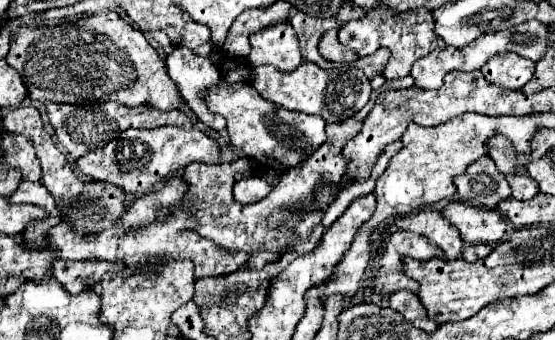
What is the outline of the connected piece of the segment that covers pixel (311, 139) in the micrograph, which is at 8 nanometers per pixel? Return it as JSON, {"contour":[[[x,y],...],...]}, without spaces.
{"contour":[[[220,81],[220,85],[210,89],[210,93],[206,95],[206,103],[210,111],[222,115],[228,121],[228,137],[234,147],[242,149],[248,159],[254,159],[280,173],[298,167],[326,141],[324,119],[320,119],[318,115],[288,111],[260,97],[250,83],[226,85],[224,81]]]}

